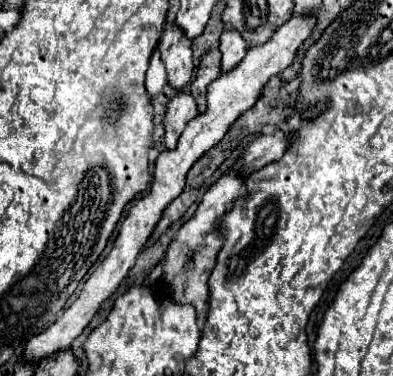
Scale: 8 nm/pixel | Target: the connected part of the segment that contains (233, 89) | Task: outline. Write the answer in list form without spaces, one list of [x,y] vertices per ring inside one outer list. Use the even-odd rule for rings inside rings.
[[[293,16],[287,24],[283,24],[265,44],[261,46],[251,46],[247,50],[247,56],[229,72],[223,72],[217,80],[213,80],[207,88],[207,110],[201,116],[195,116],[187,128],[183,130],[179,144],[175,150],[165,150],[159,154],[157,164],[155,164],[155,178],[151,184],[151,192],[147,196],[139,196],[127,218],[123,220],[119,234],[115,238],[115,244],[111,248],[111,252],[107,254],[107,258],[95,268],[95,272],[87,278],[81,294],[75,298],[75,302],[63,312],[61,318],[57,318],[47,330],[43,330],[41,334],[33,336],[27,342],[27,356],[33,360],[41,360],[45,356],[51,356],[57,350],[69,348],[71,342],[85,330],[85,326],[93,320],[95,312],[99,310],[101,302],[107,300],[121,284],[121,280],[127,276],[127,272],[131,270],[131,266],[135,264],[135,258],[139,256],[143,244],[149,240],[149,234],[153,232],[155,224],[159,222],[163,210],[169,206],[171,200],[175,200],[185,186],[185,178],[187,172],[191,168],[191,164],[195,164],[199,160],[201,154],[205,154],[211,146],[215,146],[221,136],[225,136],[225,132],[229,130],[229,126],[233,124],[233,120],[237,120],[237,116],[241,116],[245,110],[249,110],[257,98],[259,92],[263,88],[263,84],[283,72],[287,66],[291,66],[291,62],[295,60],[297,48],[303,44],[303,40],[307,40],[307,36],[311,34],[311,28],[315,26],[317,16]]]

